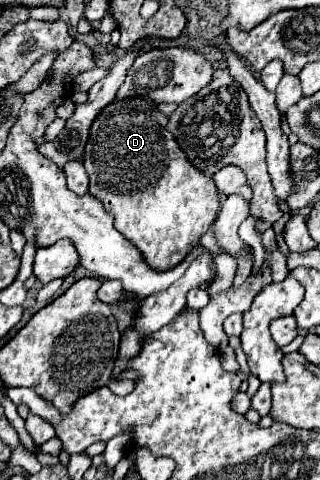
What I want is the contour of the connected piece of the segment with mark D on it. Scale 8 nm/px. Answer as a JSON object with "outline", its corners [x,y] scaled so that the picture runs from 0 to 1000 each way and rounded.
{"outline":[[[388,208],[350,213],[319,229],[281,267],[281,292],[263,317],[263,350],[281,367],[281,404],[325,425],[325,438],[356,450],[363,475],[400,496],[438,525],[475,563],[519,567],[556,554],[606,513],[625,508],[631,488],[650,483],[675,454],[688,413],[656,367],[619,363],[619,354],[581,333],[538,279],[519,271],[525,242],[488,229],[469,208]]]}

